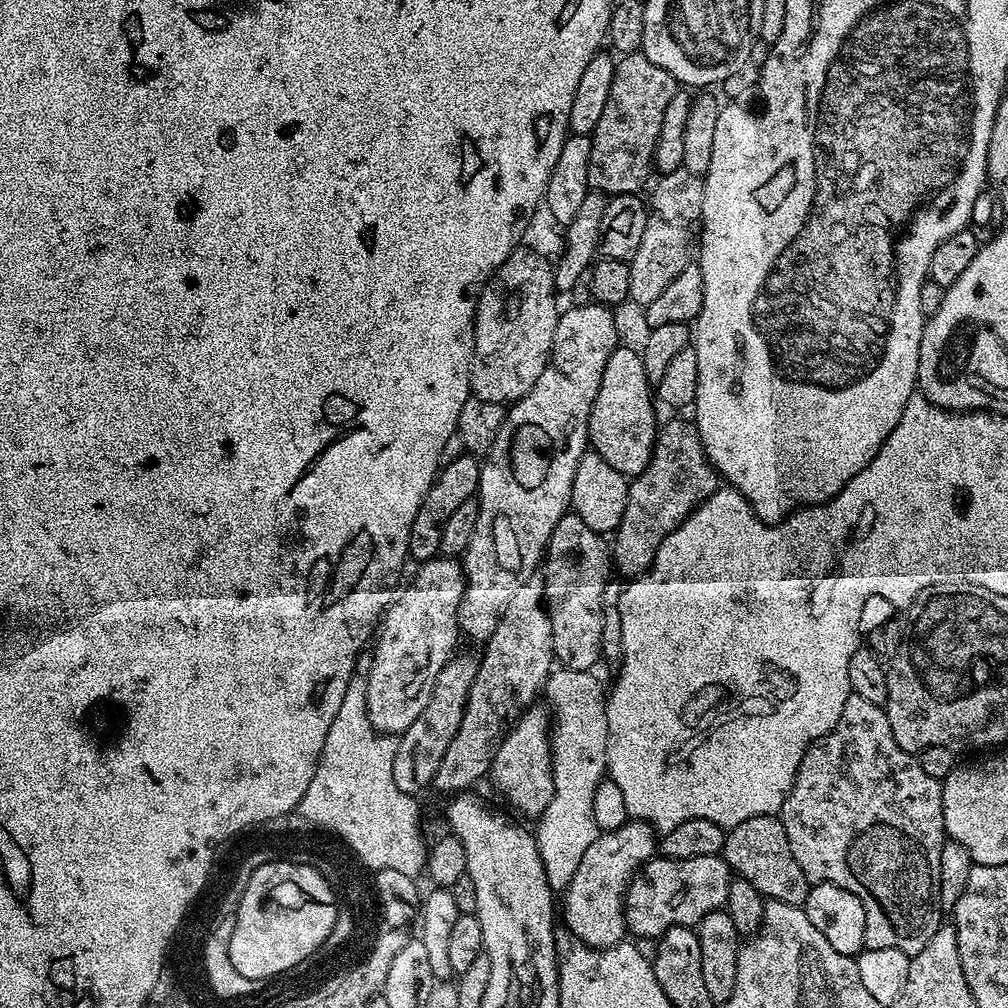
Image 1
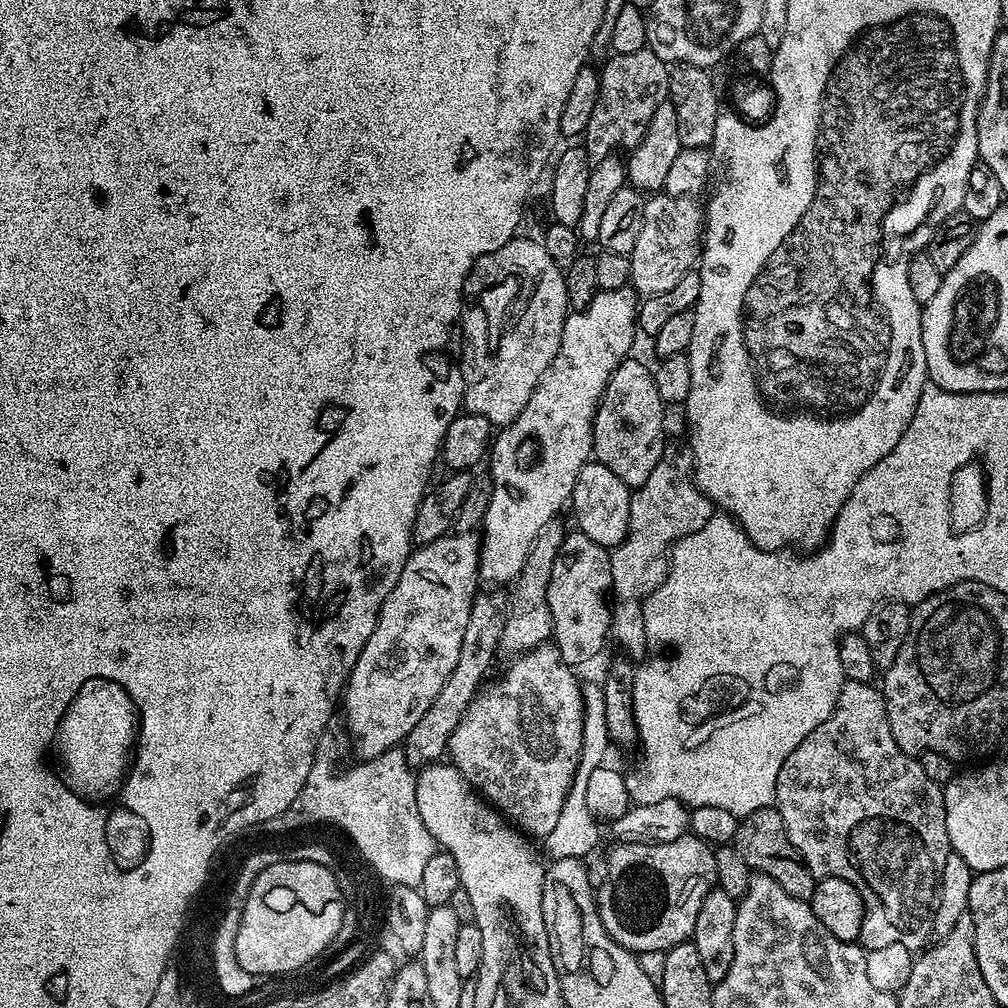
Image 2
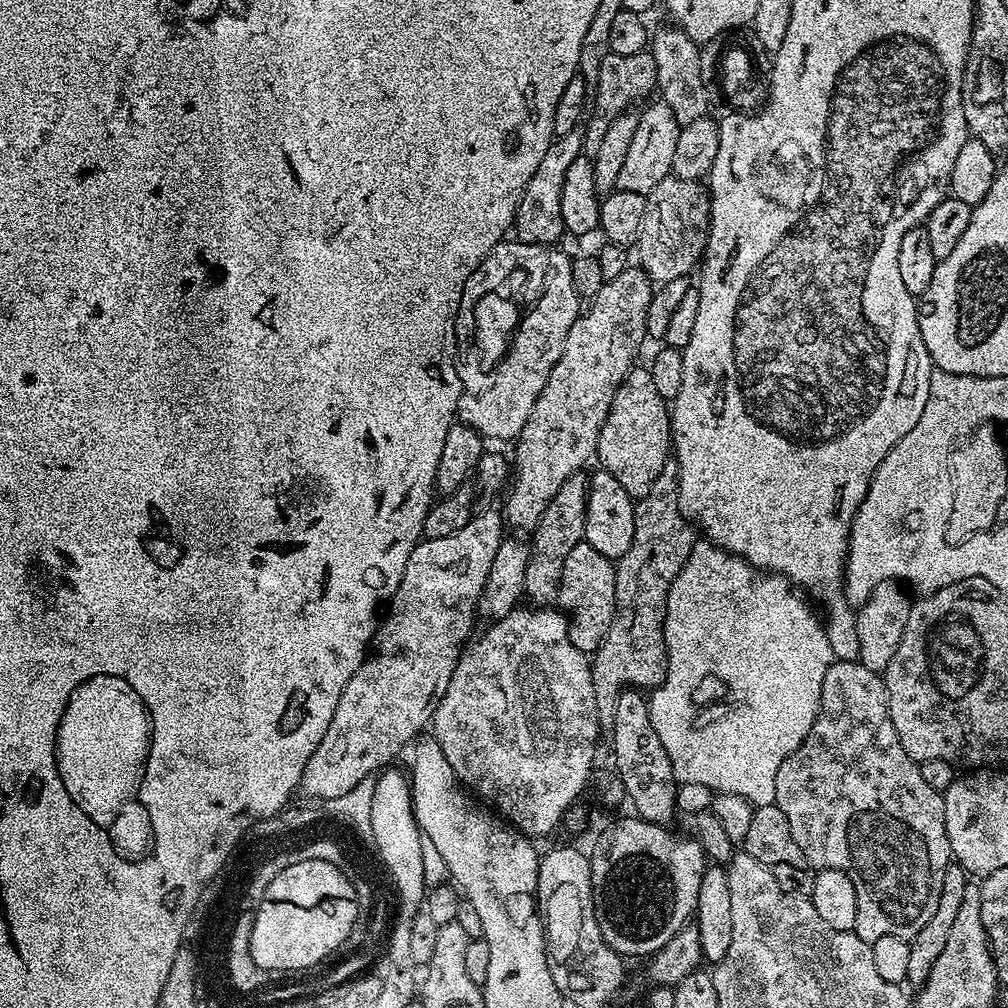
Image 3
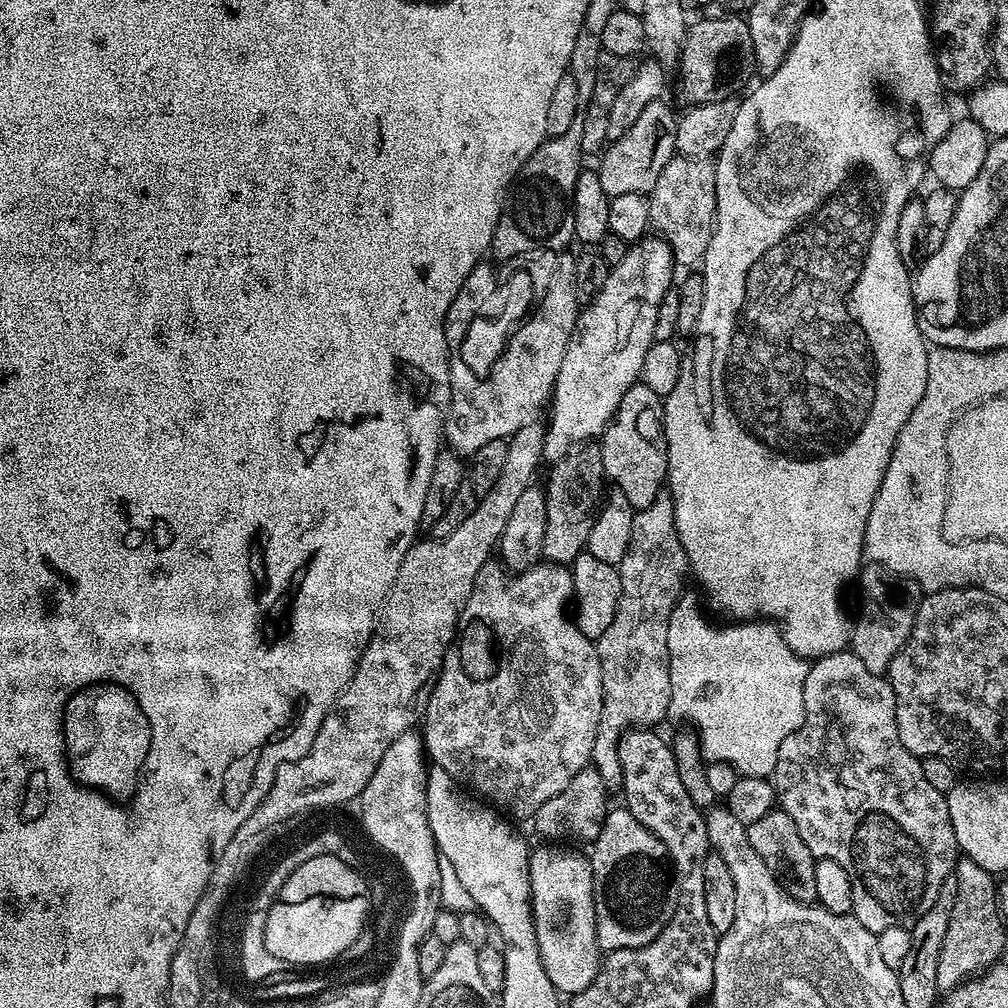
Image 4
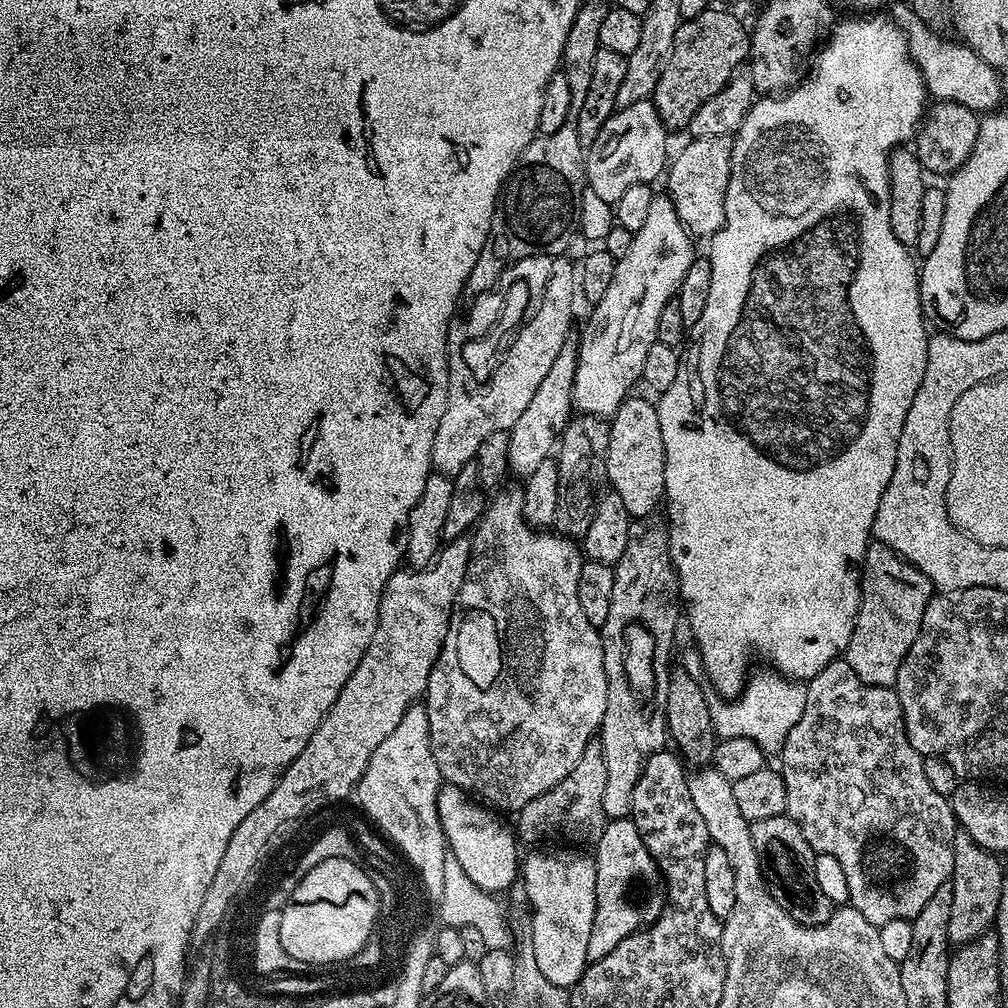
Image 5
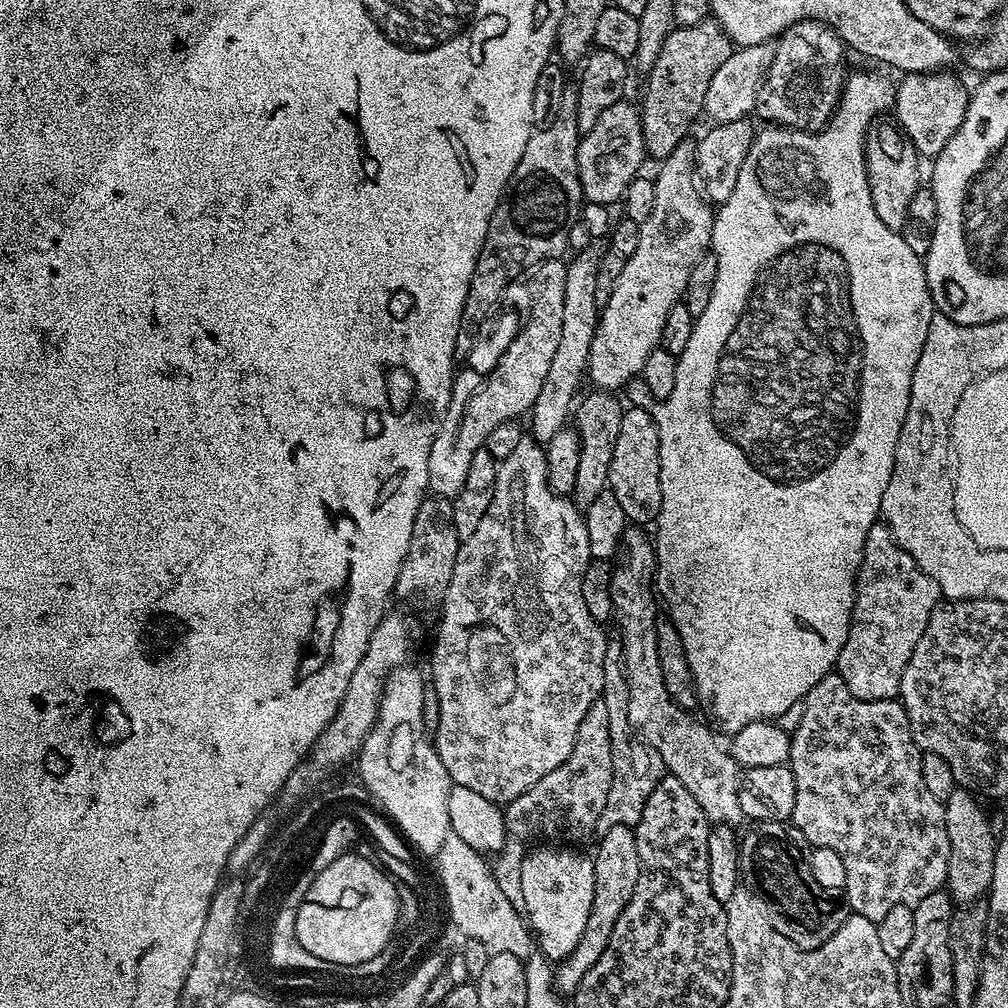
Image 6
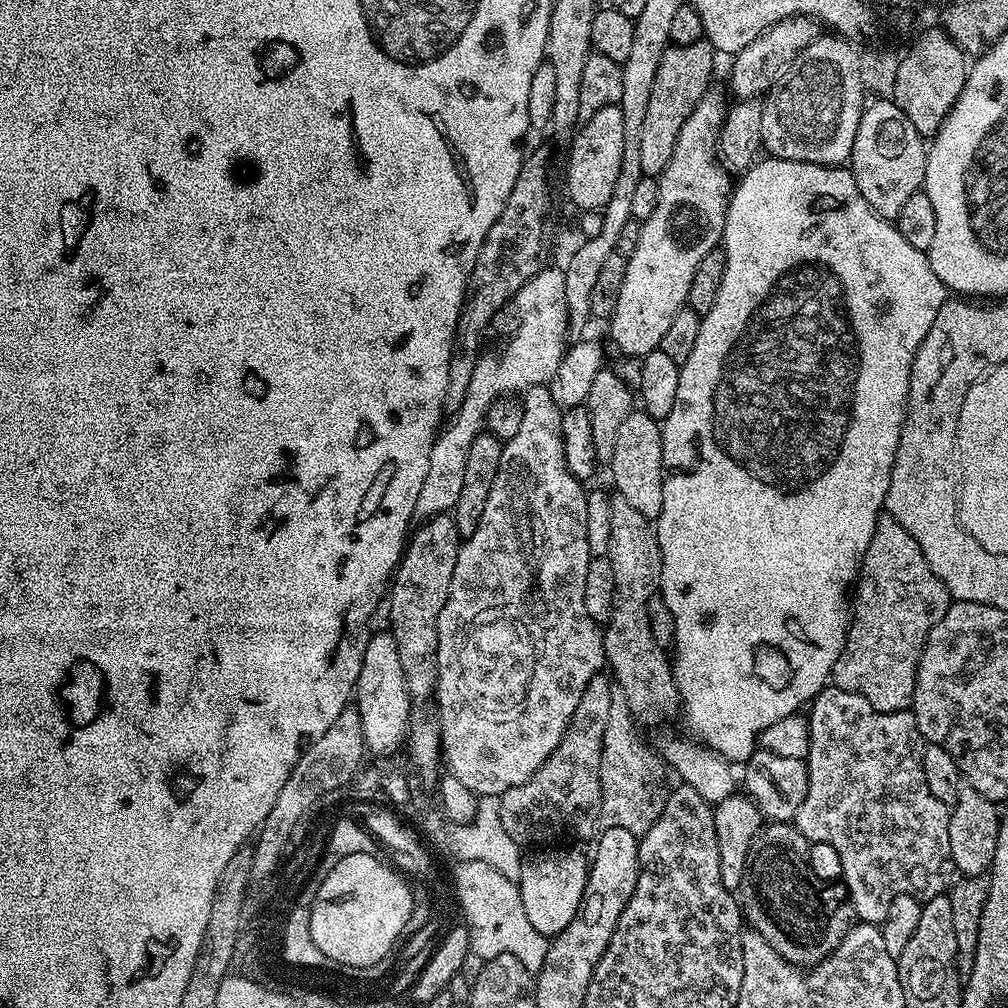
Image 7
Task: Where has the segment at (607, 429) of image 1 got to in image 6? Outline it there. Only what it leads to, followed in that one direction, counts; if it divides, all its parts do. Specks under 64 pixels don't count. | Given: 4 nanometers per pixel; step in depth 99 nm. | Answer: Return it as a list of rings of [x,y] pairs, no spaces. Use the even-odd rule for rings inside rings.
[[[624,408],[618,442],[614,442],[614,458],[610,458],[608,488],[622,505],[622,514],[636,526],[648,526],[656,521],[662,510],[660,459],[658,458],[658,430],[656,418],[644,408]]]

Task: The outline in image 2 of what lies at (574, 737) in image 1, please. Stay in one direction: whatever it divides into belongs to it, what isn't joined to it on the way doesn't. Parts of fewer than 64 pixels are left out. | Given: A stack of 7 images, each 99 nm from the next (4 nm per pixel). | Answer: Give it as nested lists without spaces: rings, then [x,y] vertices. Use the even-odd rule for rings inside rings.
[[[585,683],[582,691],[584,694],[582,750],[580,751],[578,770],[574,774],[572,785],[566,794],[566,802],[562,802],[562,814],[558,814],[558,823],[554,825],[554,830],[550,830],[550,834],[546,838],[549,857],[552,860],[564,858],[579,860],[587,857],[587,852],[594,851],[596,843],[600,840],[601,825],[594,818],[594,814],[590,814],[590,806],[586,806],[586,785],[590,774],[594,774],[594,770],[598,770],[605,763],[604,755],[608,752],[608,746],[610,747],[610,739],[606,728],[605,699],[601,685]]]

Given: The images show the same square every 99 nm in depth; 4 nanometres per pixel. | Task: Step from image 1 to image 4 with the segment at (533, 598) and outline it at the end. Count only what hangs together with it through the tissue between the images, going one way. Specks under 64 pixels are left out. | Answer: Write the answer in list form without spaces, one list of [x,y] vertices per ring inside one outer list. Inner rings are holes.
[[[585,442],[551,465],[552,473],[544,488],[546,498],[546,538],[542,538],[543,559],[561,566],[571,565],[579,552],[585,551],[596,513],[606,495],[606,477],[600,445]]]

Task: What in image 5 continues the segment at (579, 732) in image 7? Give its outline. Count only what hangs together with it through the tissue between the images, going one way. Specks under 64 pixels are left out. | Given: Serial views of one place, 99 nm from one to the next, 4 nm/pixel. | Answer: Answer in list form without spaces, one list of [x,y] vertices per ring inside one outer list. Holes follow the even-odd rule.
[[[593,742],[586,746],[582,758],[578,758],[578,766],[574,766],[558,786],[546,790],[546,794],[520,808],[514,823],[519,839],[532,844],[528,846],[552,846],[557,842],[567,842],[572,846],[596,845],[609,821],[606,810],[602,810],[602,793],[605,790],[606,758],[602,758],[599,743]]]

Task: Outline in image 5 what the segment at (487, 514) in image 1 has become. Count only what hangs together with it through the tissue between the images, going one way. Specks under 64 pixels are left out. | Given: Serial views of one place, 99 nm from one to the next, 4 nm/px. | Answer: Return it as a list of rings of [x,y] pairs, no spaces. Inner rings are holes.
[[[664,194],[653,195],[646,223],[642,225],[642,230],[632,233],[630,251],[626,258],[616,261],[614,276],[606,294],[591,305],[592,313],[588,316],[588,325],[585,326],[584,333],[578,336],[578,366],[572,387],[572,403],[577,413],[601,418],[612,417],[620,403],[628,399],[635,389],[632,387],[641,379],[646,350],[657,343],[656,331],[662,306],[673,300],[686,270],[690,270],[690,262],[694,259],[693,237],[688,234],[680,236],[680,232],[682,233],[682,225],[671,200]]]

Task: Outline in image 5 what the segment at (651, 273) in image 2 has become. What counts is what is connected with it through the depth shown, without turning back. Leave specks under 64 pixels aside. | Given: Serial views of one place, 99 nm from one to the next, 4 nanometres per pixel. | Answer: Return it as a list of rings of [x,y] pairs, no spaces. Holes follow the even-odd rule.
[[[726,136],[692,138],[689,141],[689,144],[677,156],[675,153],[671,157],[670,163],[667,165],[668,189],[666,189],[666,195],[671,200],[681,225],[693,237],[711,238],[724,225],[726,186],[730,182],[732,142]]]

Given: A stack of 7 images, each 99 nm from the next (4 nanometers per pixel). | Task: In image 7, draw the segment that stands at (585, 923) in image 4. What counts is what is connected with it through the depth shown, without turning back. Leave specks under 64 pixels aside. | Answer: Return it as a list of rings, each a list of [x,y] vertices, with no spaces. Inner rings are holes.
[[[548,846],[543,850],[532,850],[524,856],[522,870],[520,871],[519,885],[522,894],[522,906],[526,910],[526,918],[534,925],[538,934],[555,938],[574,918],[574,914],[580,909],[584,887],[588,881],[588,866],[590,863],[587,855],[583,856],[576,846]]]

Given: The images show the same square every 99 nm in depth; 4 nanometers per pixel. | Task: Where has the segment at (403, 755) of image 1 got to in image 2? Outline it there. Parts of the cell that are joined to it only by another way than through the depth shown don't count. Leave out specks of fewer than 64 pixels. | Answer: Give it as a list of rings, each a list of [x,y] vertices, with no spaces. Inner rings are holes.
[[[504,590],[488,591],[492,592],[481,591],[472,602],[470,622],[466,622],[466,634],[462,634],[462,650],[458,650],[458,666],[454,666],[450,678],[446,678],[446,686],[438,690],[438,698],[430,702],[430,710],[418,718],[418,726],[414,726],[414,730],[410,730],[404,739],[404,757],[413,766],[437,763],[447,753],[450,738],[458,722],[462,722],[462,714],[466,714],[470,702],[485,683],[484,675],[491,670],[492,659],[500,652],[510,596]]]

